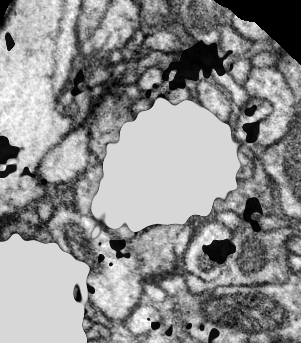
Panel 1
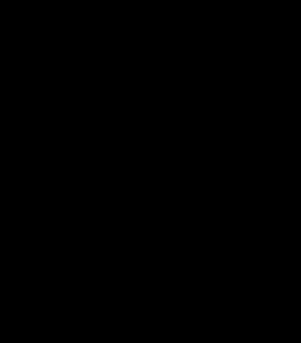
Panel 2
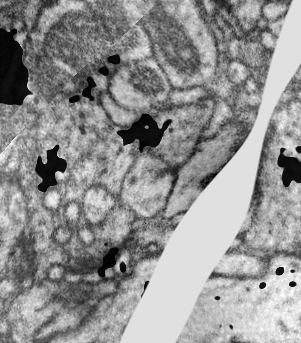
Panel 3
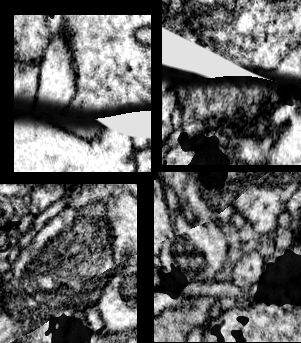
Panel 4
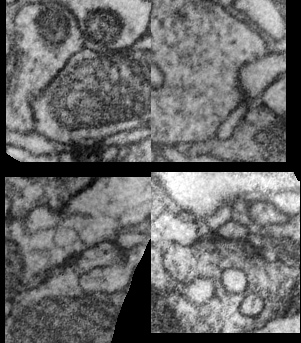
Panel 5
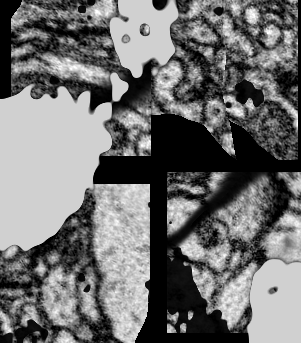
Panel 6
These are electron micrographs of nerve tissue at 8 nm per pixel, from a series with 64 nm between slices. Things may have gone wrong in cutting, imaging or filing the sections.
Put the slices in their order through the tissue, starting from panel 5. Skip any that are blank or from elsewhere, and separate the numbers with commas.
5, 4, 3, 6, 1

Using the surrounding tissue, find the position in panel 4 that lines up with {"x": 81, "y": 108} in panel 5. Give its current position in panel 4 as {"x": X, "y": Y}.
{"x": 76, "y": 235}

